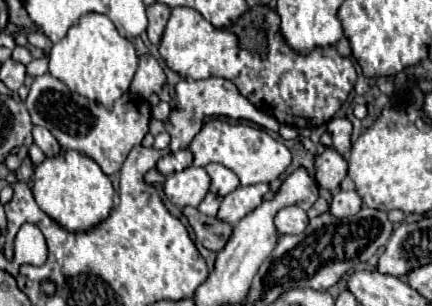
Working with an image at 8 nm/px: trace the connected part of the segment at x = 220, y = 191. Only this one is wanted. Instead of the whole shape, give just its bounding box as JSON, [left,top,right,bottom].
[204,163,240,197]

